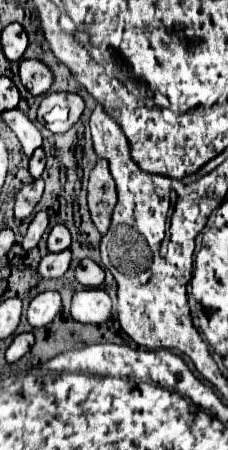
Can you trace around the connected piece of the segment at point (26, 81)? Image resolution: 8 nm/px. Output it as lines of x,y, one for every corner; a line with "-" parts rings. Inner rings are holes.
21,60
19,62
19,78
21,84
33,94
45,94
53,84
53,72
39,60

